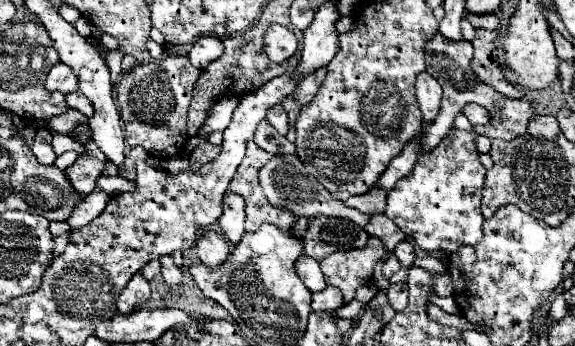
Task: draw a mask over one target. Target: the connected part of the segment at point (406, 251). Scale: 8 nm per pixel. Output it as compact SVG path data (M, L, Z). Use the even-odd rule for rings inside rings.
M402 241L402 243L394 249L394 253L396 253L396 257L400 259L402 267L412 267L412 263L414 263L414 259L416 259L416 253L414 253L414 247L412 247L408 241Z

